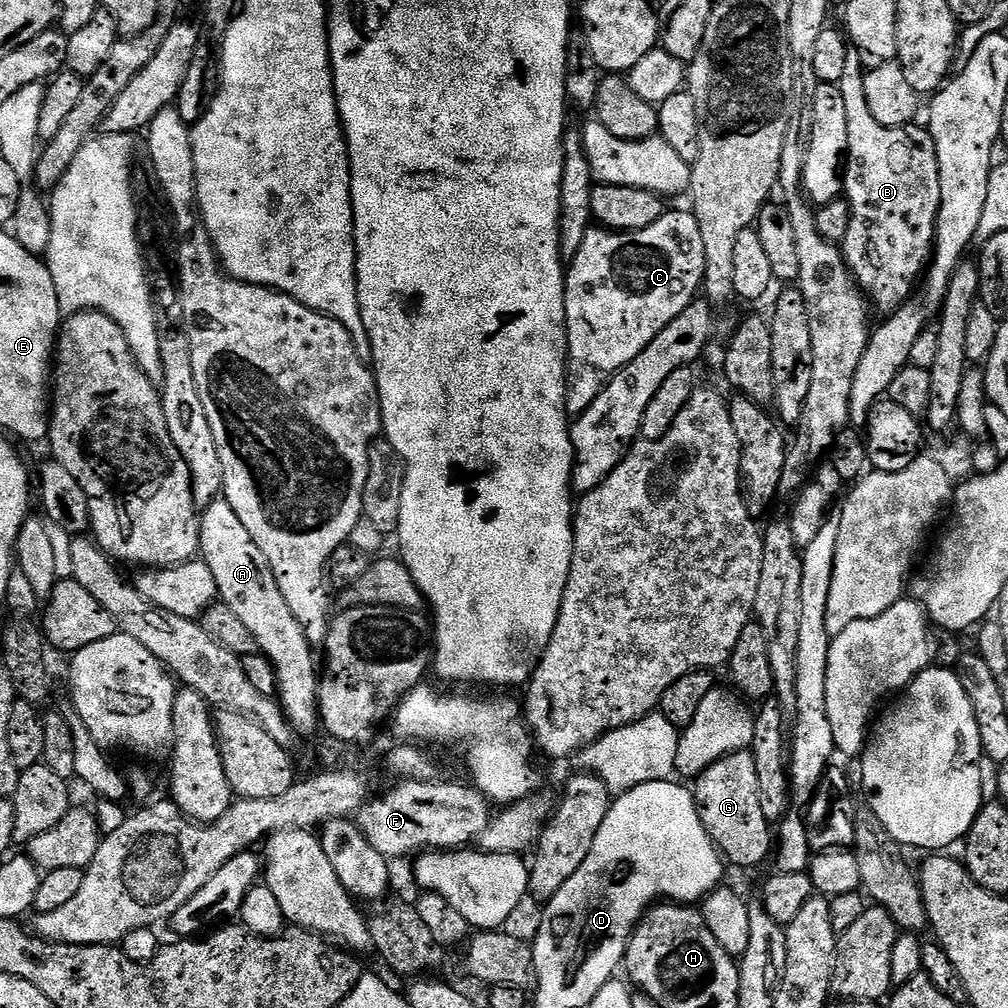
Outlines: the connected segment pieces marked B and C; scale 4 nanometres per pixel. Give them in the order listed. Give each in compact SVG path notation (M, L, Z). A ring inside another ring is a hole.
M855 50L849 51L846 70L839 87L846 102L846 134L848 151L846 167L842 172L844 181L843 199L848 202L848 225L842 241L844 265L859 284L861 292L870 298L873 309L883 314L896 312L902 305L913 299L918 285L932 259L936 242L936 219L938 206L942 202L942 182L938 170L938 154L931 132L923 127L905 126L891 128L874 122L870 108L866 106L864 73L866 69Z
M665 211L664 216L658 218L658 222L654 222L654 226L646 226L646 230L613 232L599 226L593 226L588 229L586 238L582 238L582 246L578 246L578 254L574 254L574 258L567 265L564 278L564 305L566 306L564 329L568 332L566 410L568 411L569 417L575 418L582 415L590 406L590 402L594 402L594 398L598 398L598 394L604 389L610 377L622 366L626 366L626 362L634 362L634 358L638 358L638 354L642 354L642 350L646 350L646 346L650 346L650 342L654 342L656 335L658 335L671 320L678 318L678 314L682 314L682 310L686 310L686 306L690 306L692 301L697 299L698 293L701 291L704 283L705 270L706 254L705 251L702 250L702 230L698 230L698 222L691 211Z

